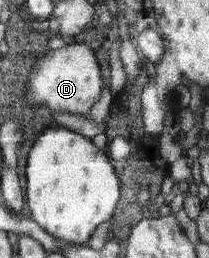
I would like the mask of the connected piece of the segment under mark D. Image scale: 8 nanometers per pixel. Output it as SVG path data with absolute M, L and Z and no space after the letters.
M78 40L63 48L47 50L36 60L26 91L28 105L44 105L52 111L65 111L90 117L91 110L103 99L104 79L94 51Z

